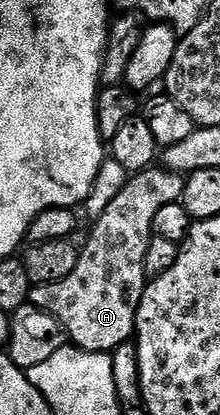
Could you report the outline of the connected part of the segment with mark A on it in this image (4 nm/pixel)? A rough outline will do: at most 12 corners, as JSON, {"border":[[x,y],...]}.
{"border":[[129,175],[92,224],[74,274],[38,284],[83,352],[133,339],[146,246],[185,177]]}

